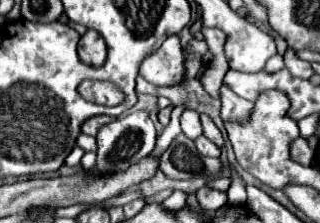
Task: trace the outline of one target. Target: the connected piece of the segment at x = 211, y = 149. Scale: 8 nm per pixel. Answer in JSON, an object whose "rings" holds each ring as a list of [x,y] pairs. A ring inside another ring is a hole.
{"rings":[[[201,135],[197,139],[197,151],[203,153],[203,155],[209,155],[209,157],[219,157],[221,155],[221,149],[211,139],[207,139],[205,135]]]}

